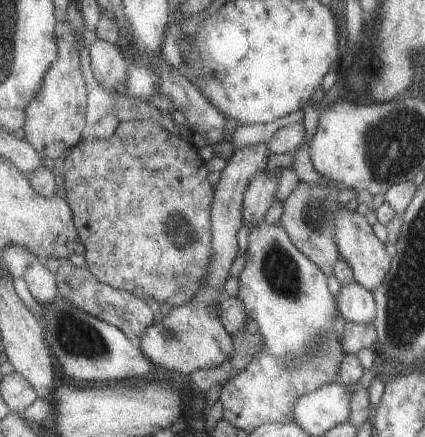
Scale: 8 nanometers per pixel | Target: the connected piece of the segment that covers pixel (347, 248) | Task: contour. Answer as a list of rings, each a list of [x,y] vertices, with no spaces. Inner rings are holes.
[[[341,206],[335,217],[335,241],[338,243],[341,257],[351,265],[355,282],[359,285],[373,291],[389,277],[393,258],[387,253],[384,245],[387,241],[387,227],[378,220],[371,225],[367,223],[365,215]]]

